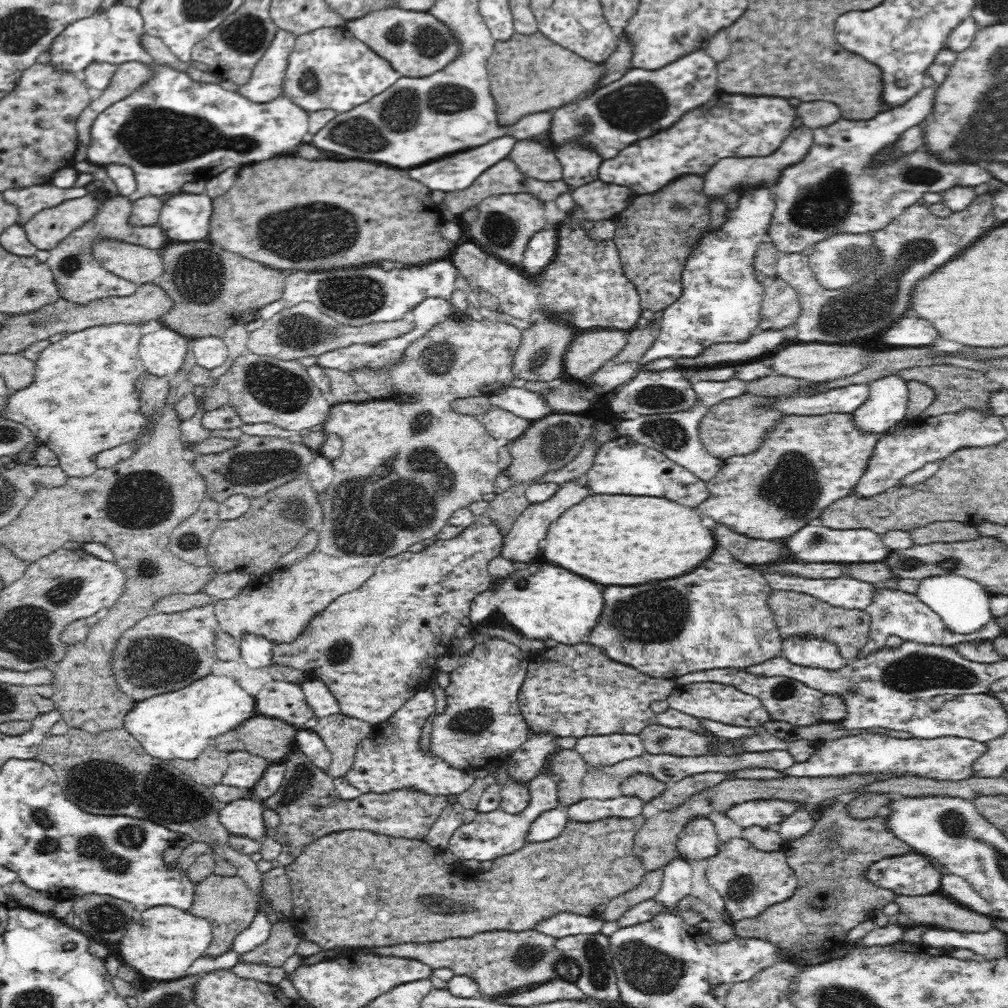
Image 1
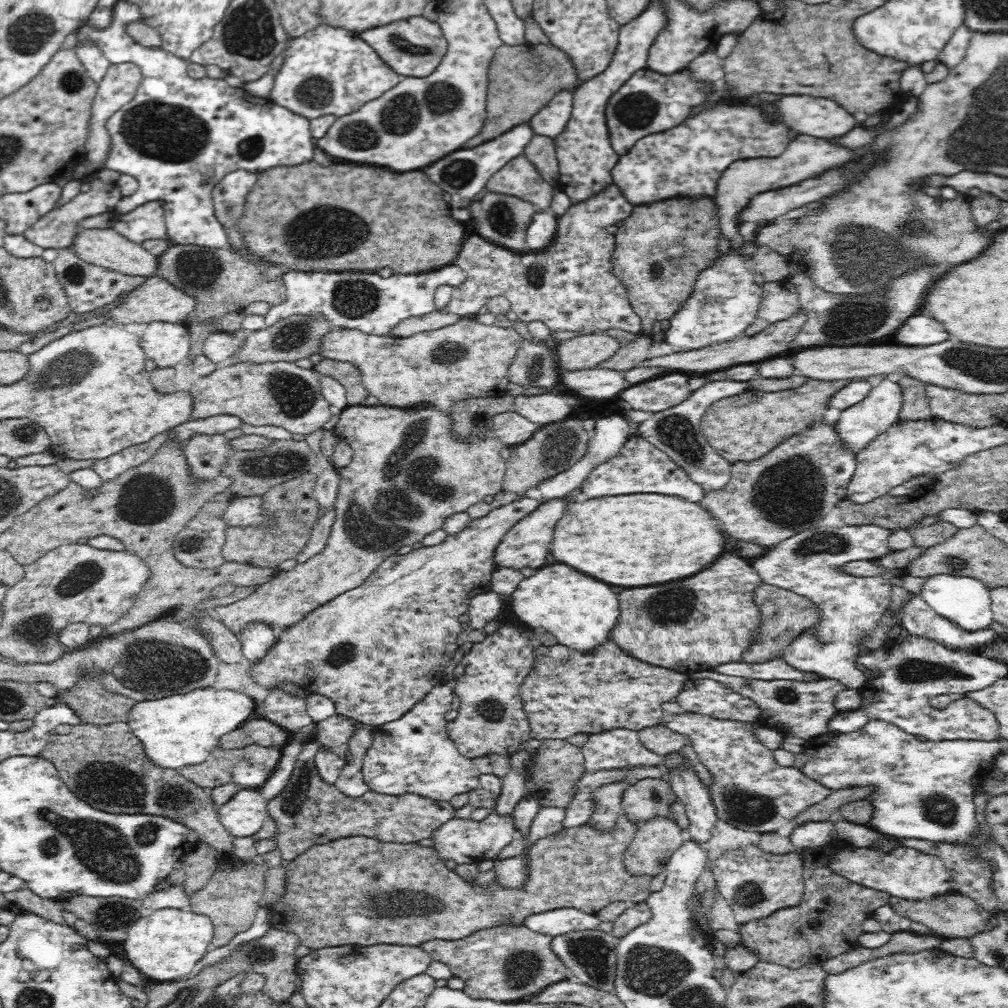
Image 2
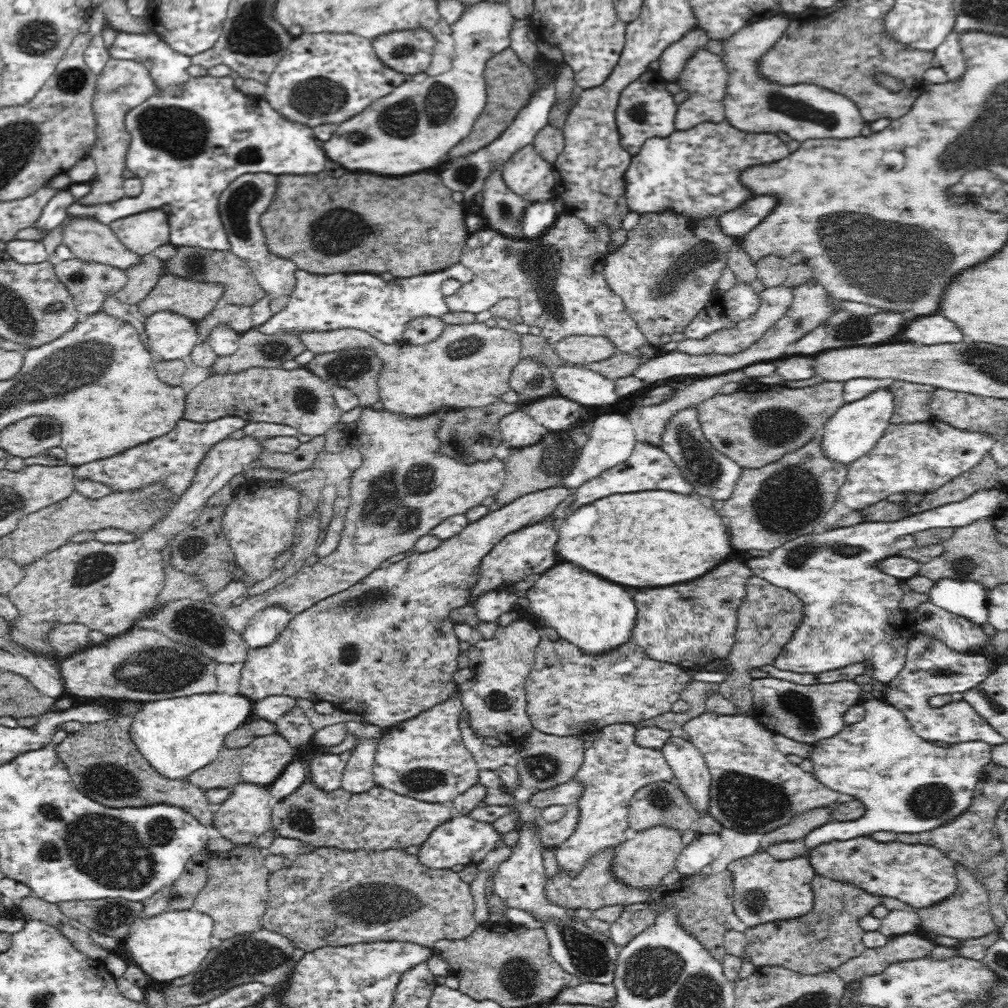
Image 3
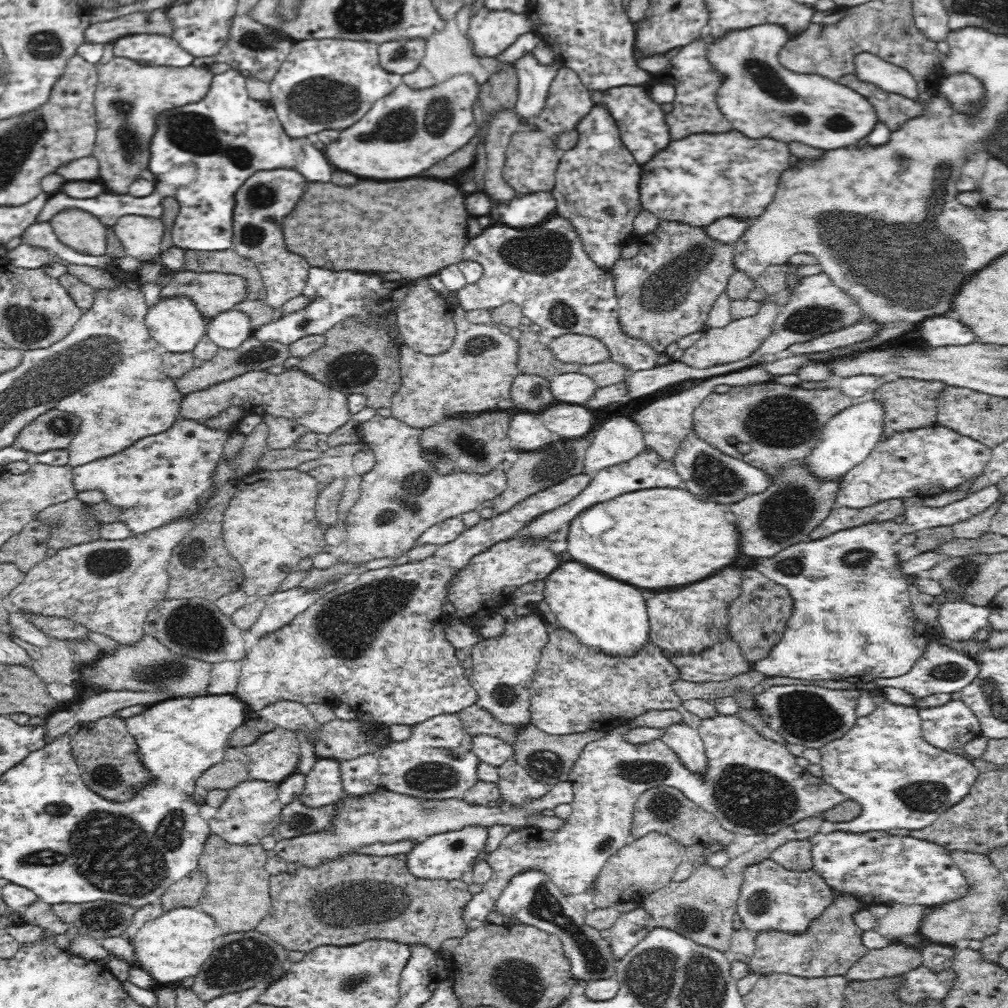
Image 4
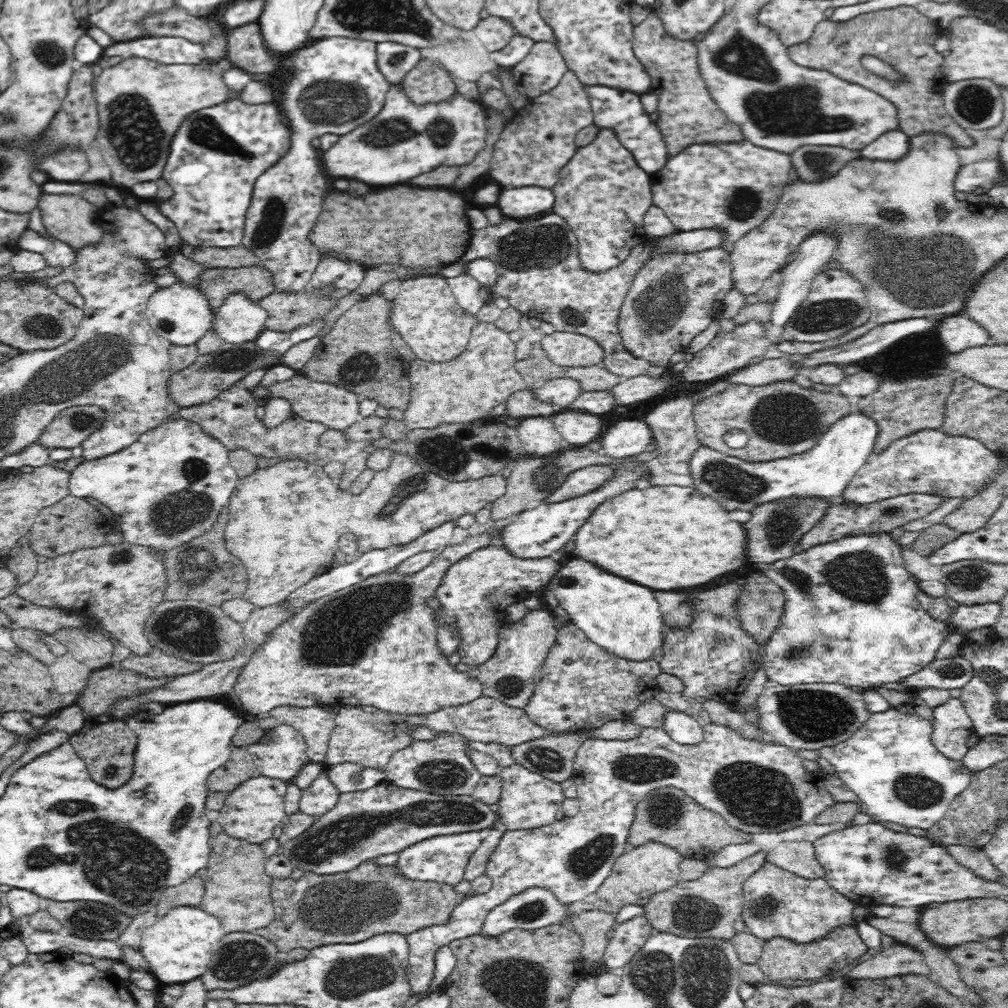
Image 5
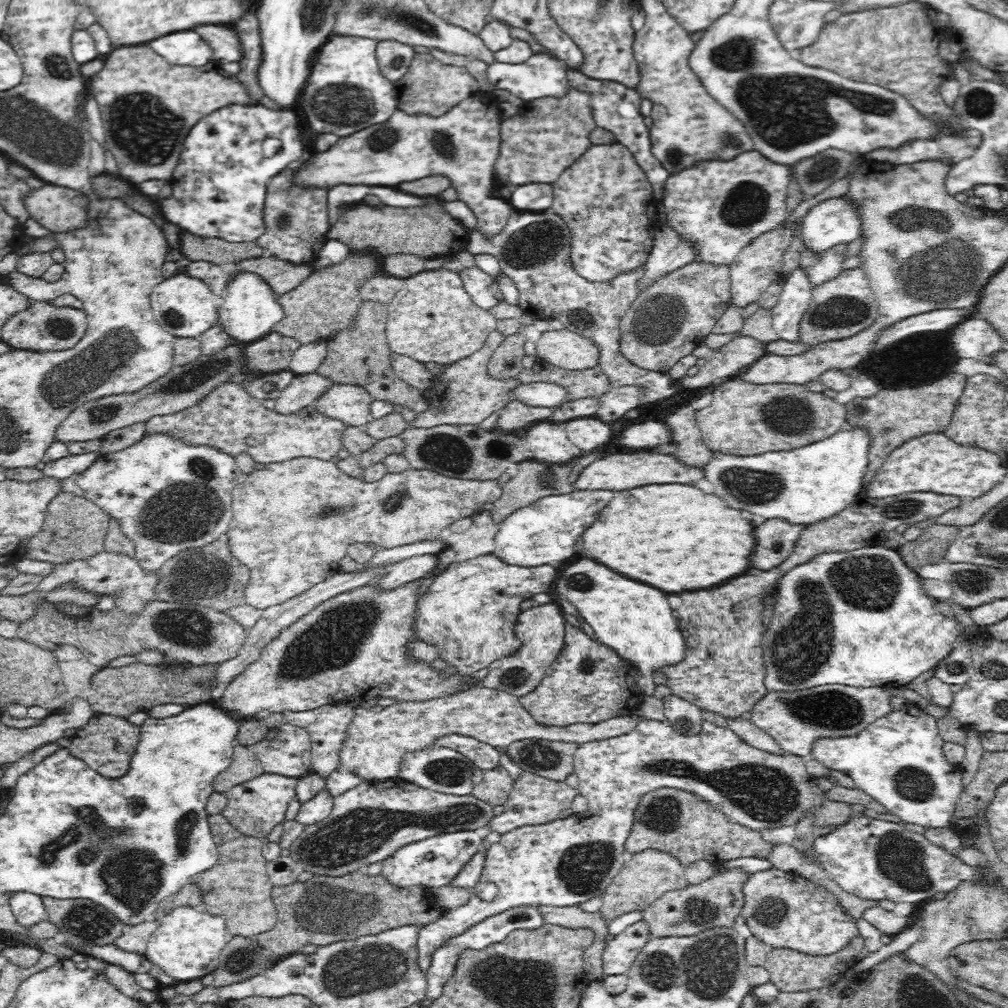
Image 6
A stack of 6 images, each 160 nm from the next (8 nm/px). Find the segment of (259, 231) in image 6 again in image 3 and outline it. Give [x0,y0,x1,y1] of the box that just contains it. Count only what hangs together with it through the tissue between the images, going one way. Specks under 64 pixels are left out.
[67,29,326,251]

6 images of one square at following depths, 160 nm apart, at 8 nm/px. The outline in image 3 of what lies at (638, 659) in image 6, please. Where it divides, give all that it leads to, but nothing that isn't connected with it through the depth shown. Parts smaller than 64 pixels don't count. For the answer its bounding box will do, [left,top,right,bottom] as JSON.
[525,564,636,654]

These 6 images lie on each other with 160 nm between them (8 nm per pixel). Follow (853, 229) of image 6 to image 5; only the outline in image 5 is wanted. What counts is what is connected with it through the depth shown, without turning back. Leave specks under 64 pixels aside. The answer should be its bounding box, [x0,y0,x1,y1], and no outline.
[770,233,838,327]

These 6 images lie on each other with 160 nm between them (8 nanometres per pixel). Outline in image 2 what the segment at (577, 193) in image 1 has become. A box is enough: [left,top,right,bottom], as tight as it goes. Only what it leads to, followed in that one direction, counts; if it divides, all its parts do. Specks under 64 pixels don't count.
[445,184,641,335]

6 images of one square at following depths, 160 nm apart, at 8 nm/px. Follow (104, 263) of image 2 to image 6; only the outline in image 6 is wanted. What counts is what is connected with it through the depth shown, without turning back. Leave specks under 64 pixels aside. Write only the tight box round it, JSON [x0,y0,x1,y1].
[24,186,88,233]

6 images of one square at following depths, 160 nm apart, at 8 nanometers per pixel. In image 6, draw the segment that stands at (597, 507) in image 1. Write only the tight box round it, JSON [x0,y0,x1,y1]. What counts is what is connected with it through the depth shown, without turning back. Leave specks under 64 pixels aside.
[583,484,754,592]

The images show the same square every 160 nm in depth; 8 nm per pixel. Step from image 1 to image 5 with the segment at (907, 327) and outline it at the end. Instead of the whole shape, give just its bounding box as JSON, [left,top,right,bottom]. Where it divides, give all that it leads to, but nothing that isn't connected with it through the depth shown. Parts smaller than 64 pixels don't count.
[938,316,993,354]

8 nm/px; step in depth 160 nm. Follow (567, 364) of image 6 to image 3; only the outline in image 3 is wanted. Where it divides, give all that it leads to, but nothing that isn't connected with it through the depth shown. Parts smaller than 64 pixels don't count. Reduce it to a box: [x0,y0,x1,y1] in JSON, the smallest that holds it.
[554,335,616,366]

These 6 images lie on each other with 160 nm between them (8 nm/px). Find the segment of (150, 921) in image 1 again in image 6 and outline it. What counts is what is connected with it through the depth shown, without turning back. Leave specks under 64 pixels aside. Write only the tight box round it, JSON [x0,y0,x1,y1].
[146,906,226,982]

